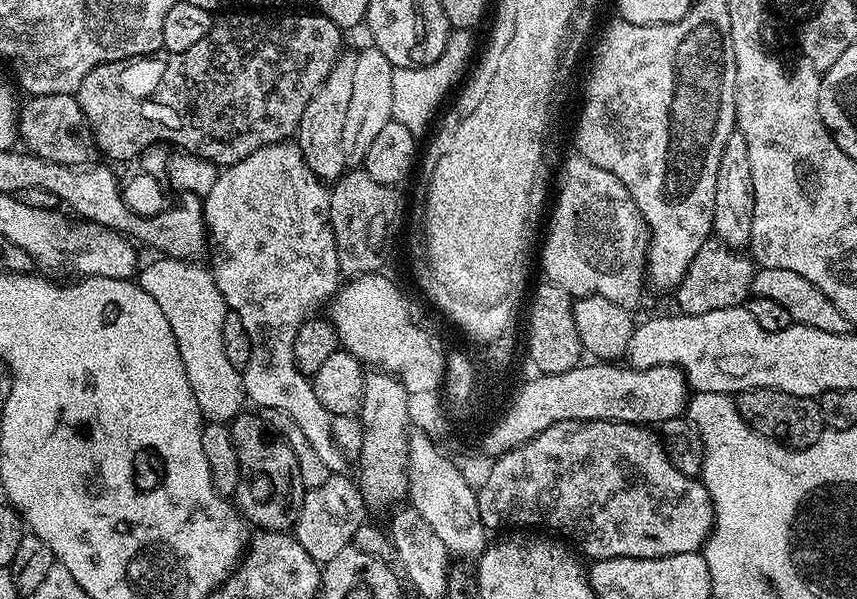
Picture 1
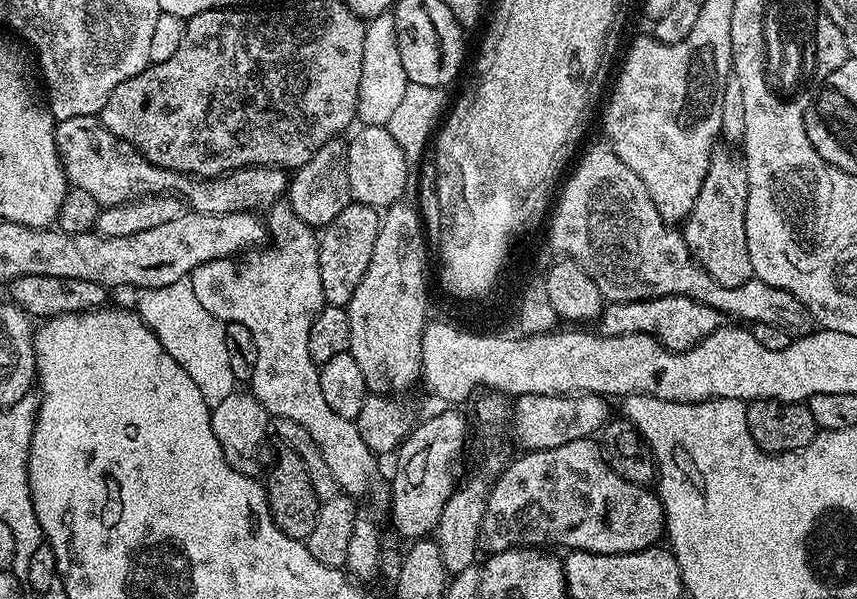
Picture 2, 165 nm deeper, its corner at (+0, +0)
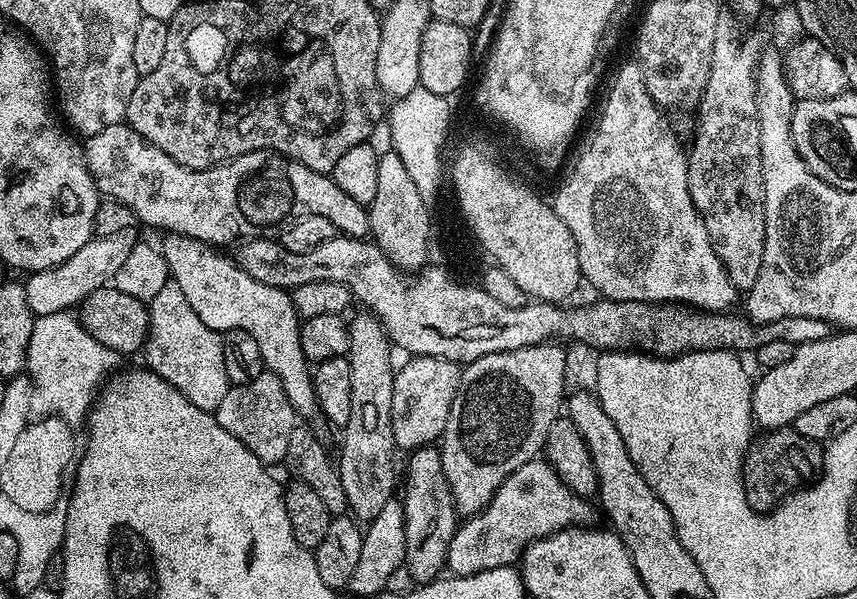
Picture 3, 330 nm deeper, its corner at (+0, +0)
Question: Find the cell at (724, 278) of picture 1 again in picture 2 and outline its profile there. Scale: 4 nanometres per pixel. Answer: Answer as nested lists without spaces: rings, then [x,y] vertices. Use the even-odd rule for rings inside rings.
[[[717,150],[712,153],[712,161],[706,170],[706,178],[702,178],[702,190],[698,190],[698,202],[694,202],[694,210],[690,210],[688,219],[683,221],[682,235],[688,244],[688,251],[693,260],[701,264],[722,286],[742,286],[742,282],[753,279],[750,266],[750,250],[746,250],[746,198],[748,197],[748,171],[743,159],[736,156],[735,151]]]

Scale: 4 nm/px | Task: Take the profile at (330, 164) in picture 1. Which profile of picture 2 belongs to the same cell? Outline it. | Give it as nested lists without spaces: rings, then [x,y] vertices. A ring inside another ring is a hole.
[[[343,139],[328,140],[302,167],[291,173],[286,202],[291,205],[294,214],[302,218],[312,228],[323,230],[352,200],[350,194],[350,174],[346,172],[348,145]]]

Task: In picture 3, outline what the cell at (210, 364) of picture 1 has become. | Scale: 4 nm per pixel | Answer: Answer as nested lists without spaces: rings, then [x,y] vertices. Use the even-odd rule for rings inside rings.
[[[169,282],[162,286],[162,290],[148,304],[148,340],[142,349],[142,356],[148,359],[147,367],[157,372],[166,382],[170,382],[170,386],[186,394],[186,398],[190,398],[194,406],[211,413],[215,413],[222,398],[226,398],[230,387],[226,378],[226,358],[222,358],[223,345],[223,335],[206,326],[206,322],[202,322],[198,314],[194,314],[190,302],[186,302],[186,294],[182,294],[182,289],[177,284]]]

